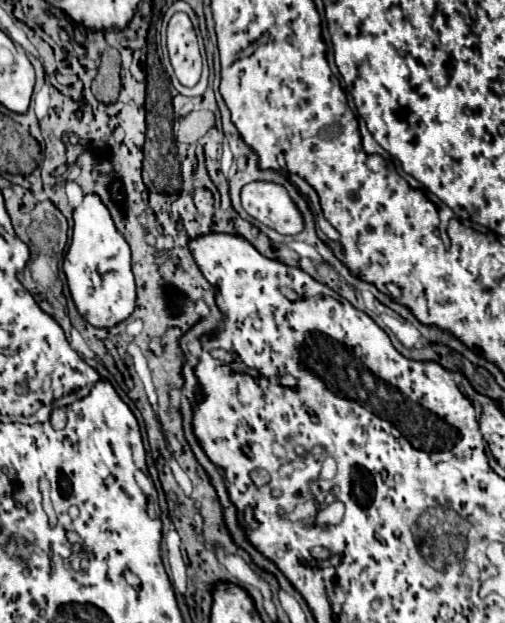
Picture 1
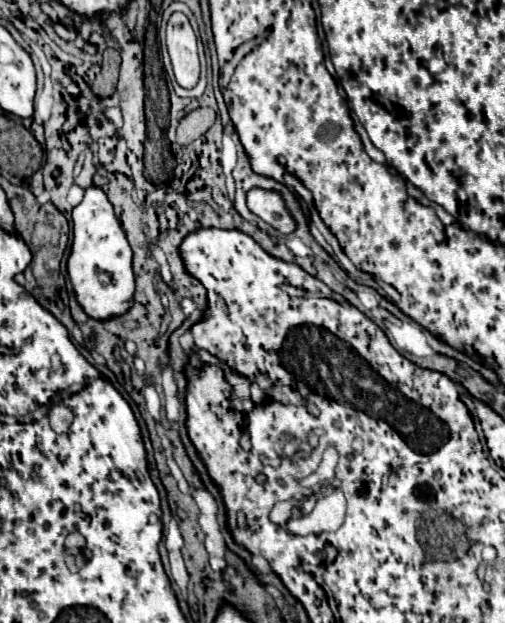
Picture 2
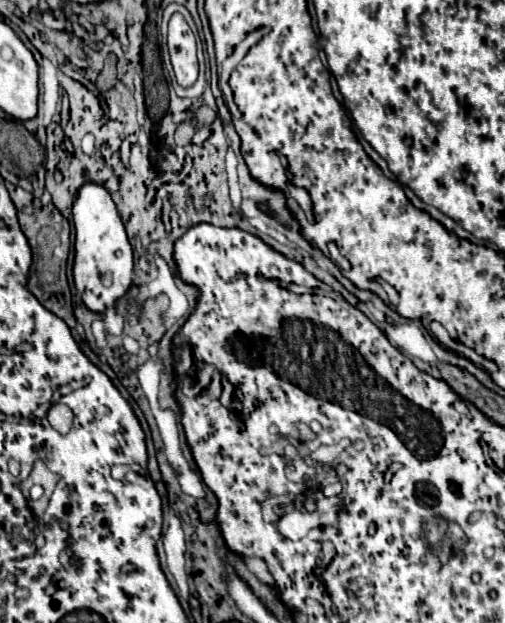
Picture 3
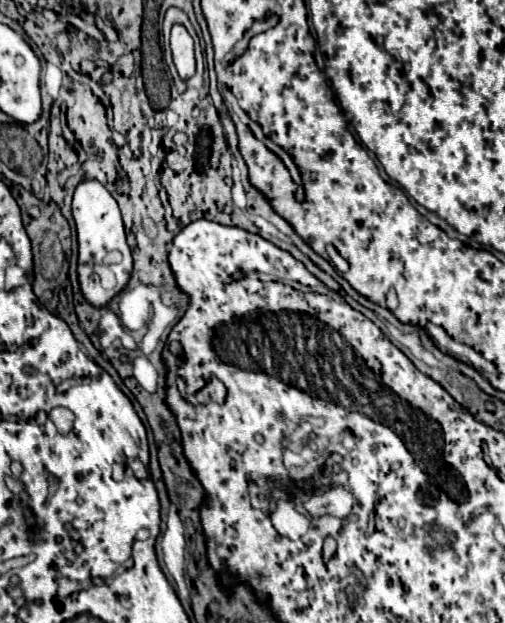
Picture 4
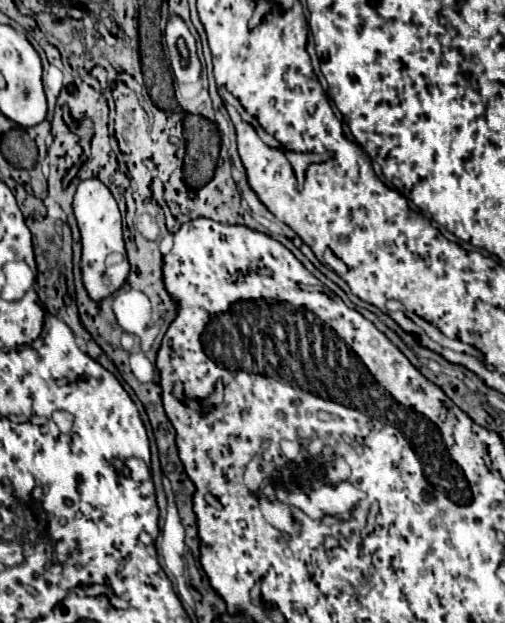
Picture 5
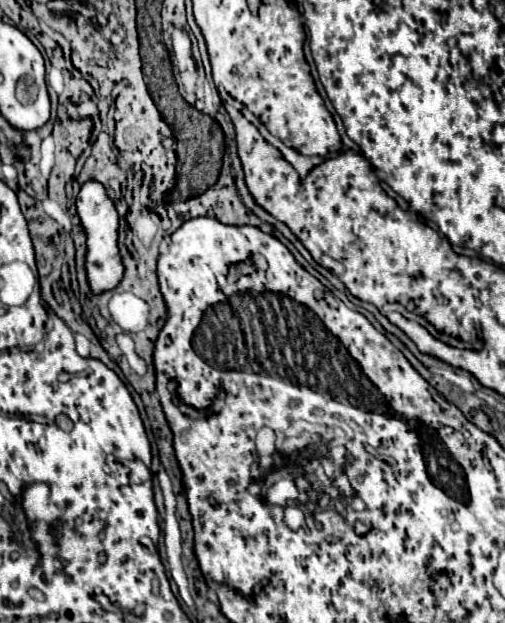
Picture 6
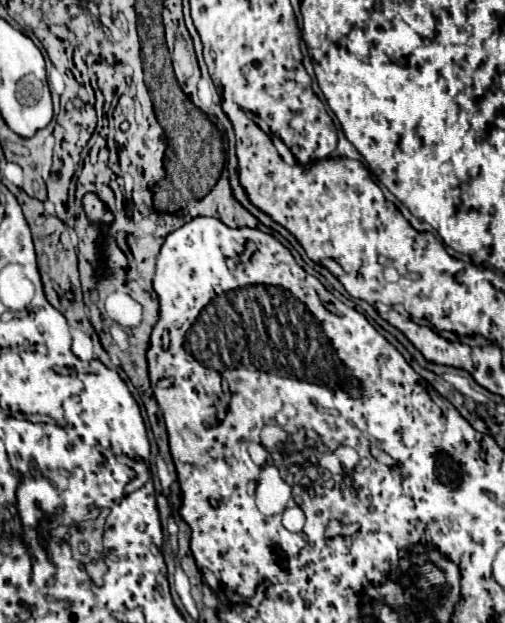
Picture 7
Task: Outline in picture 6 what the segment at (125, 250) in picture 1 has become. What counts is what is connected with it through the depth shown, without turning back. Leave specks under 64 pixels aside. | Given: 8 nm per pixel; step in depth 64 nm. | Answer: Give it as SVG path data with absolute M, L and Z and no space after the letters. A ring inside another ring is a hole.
M88 182L82 186L78 198L76 198L76 208L84 226L84 232L88 236L88 254L86 254L86 272L88 272L88 282L92 292L100 294L104 290L114 288L121 281L124 274L124 266L121 256L118 256L118 214L112 204L112 200L106 196L106 190L98 182Z

